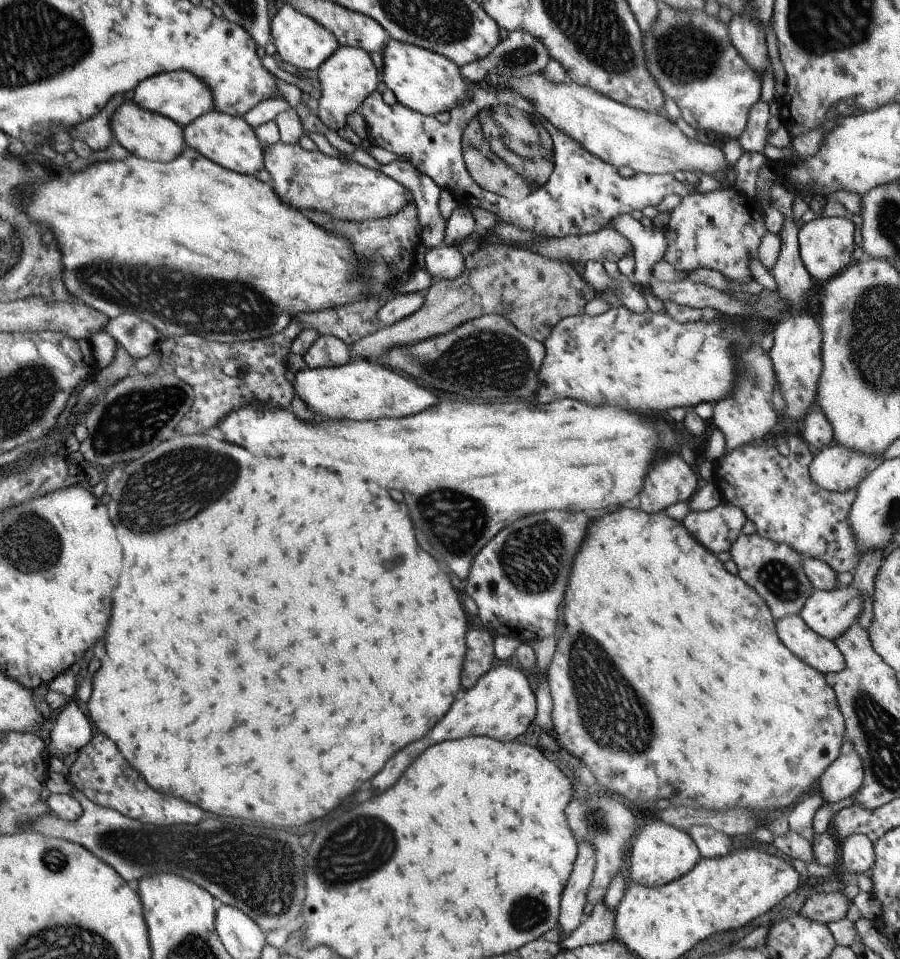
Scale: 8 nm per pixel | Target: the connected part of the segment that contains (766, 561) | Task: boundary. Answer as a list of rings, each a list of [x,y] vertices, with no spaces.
[[[757,533],[739,534],[731,543],[728,553],[738,570],[737,576],[761,596],[775,622],[784,616],[797,615],[813,592],[812,584],[801,566],[802,555],[788,544],[769,540]]]

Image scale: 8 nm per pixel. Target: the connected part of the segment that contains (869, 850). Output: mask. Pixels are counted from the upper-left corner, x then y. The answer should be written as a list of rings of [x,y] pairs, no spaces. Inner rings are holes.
[[[850,834],[841,842],[841,866],[849,873],[863,873],[874,863],[873,843],[864,834]]]

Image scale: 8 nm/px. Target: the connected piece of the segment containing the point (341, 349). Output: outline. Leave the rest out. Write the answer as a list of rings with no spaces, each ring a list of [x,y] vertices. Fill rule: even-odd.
[[[331,335],[320,336],[302,356],[310,369],[321,367],[338,367],[350,360],[349,347]]]

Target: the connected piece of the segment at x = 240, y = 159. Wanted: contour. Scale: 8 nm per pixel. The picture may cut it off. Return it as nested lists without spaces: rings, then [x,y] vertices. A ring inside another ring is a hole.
[[[213,110],[182,127],[182,137],[185,146],[196,150],[211,162],[241,174],[255,176],[256,172],[263,168],[264,162],[261,144],[253,131],[243,117]]]

